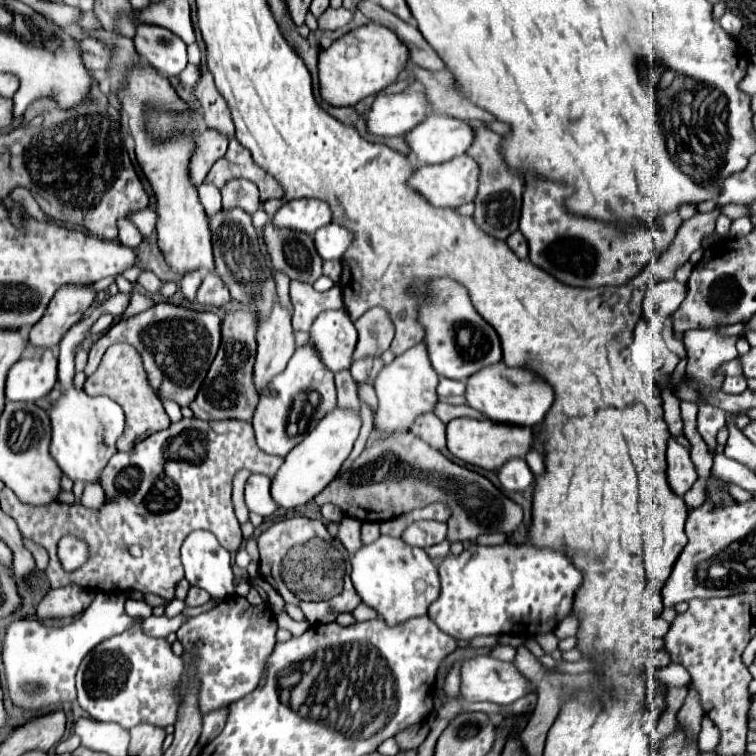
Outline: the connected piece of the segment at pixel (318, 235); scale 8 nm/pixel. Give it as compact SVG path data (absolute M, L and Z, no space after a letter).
M328 223L314 233L314 245L322 259L340 259L350 243L352 233L336 223Z

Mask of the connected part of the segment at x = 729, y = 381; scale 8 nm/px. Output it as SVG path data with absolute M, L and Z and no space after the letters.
M726 377L722 391L724 393L742 393L746 391L746 379L744 377Z

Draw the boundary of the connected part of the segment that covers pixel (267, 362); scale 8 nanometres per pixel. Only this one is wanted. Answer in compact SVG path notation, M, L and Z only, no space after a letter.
M276 301L270 319L258 325L258 355L254 365L254 385L258 391L264 391L270 381L286 369L290 357L296 351L290 317L292 315Z

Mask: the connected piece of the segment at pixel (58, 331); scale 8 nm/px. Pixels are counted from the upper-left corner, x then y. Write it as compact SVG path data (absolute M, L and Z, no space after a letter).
M92 283L84 285L62 285L52 297L44 317L32 327L30 343L36 347L54 347L60 343L64 333L82 319L92 305L96 293Z

